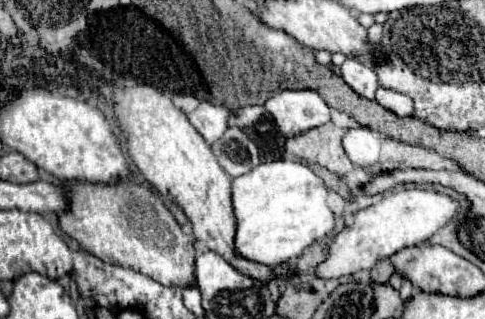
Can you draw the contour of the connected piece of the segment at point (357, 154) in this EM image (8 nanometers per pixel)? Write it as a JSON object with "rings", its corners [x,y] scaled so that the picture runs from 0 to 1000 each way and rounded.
{"rings":[[[724,401],[707,426],[707,464],[732,520],[765,520],[781,502],[786,426],[761,401]]]}

